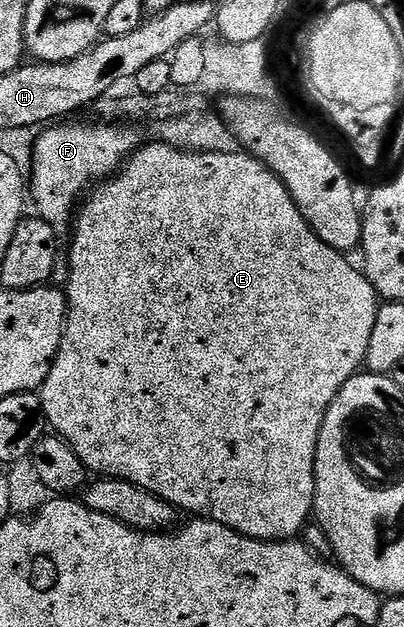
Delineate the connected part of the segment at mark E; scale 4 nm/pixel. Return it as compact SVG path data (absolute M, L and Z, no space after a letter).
M157 142L148 143L145 147L143 144L139 149L133 151L124 166L115 175L103 180L83 200L82 206L75 216L74 231L76 227L76 236L72 239L72 248L69 251L67 248L66 251L66 262L70 269L70 277L66 284L68 320L64 323L64 336L60 342L56 359L52 362L52 368L46 377L44 386L38 391L40 400L44 403L44 418L47 426L72 446L74 453L84 462L89 472L95 473L97 476L121 479L127 483L138 485L142 489L154 493L160 499L165 499L171 507L175 507L181 512L189 511L189 516L212 519L215 523L226 525L251 539L265 539L271 543L295 540L299 536L296 534L307 525L308 519L310 523L314 515L312 510L314 489L316 488L314 485L314 453L318 445L318 433L322 429L322 421L326 417L326 409L330 409L330 405L334 401L334 397L338 397L342 385L346 385L346 381L350 381L350 377L354 377L365 366L366 349L370 349L370 333L374 333L374 321L376 320L378 306L376 290L363 270L357 264L355 267L348 260L351 258L345 252L335 251L333 247L326 245L326 241L322 241L318 237L318 233L314 233L314 229L308 224L306 217L302 217L294 197L290 197L286 185L261 159L256 159L247 153L181 150L179 147L172 146L171 143Z

